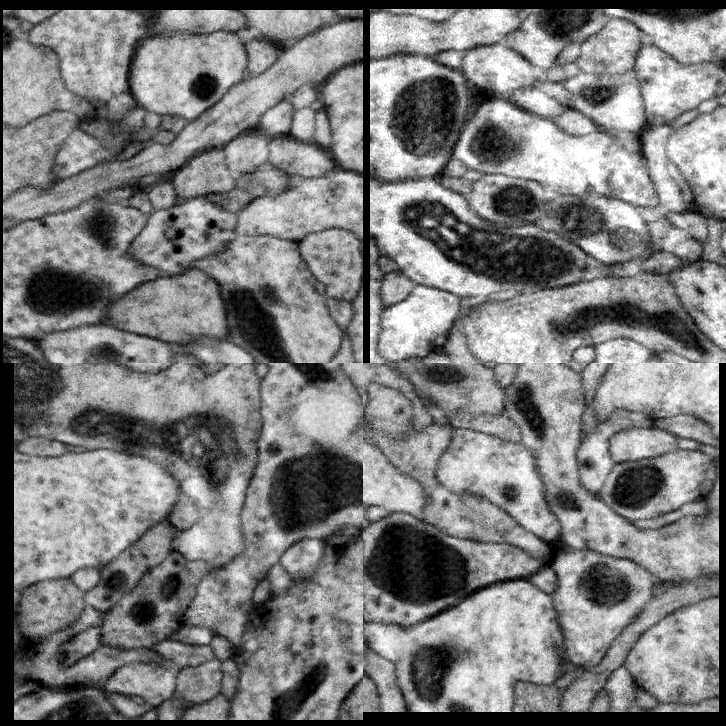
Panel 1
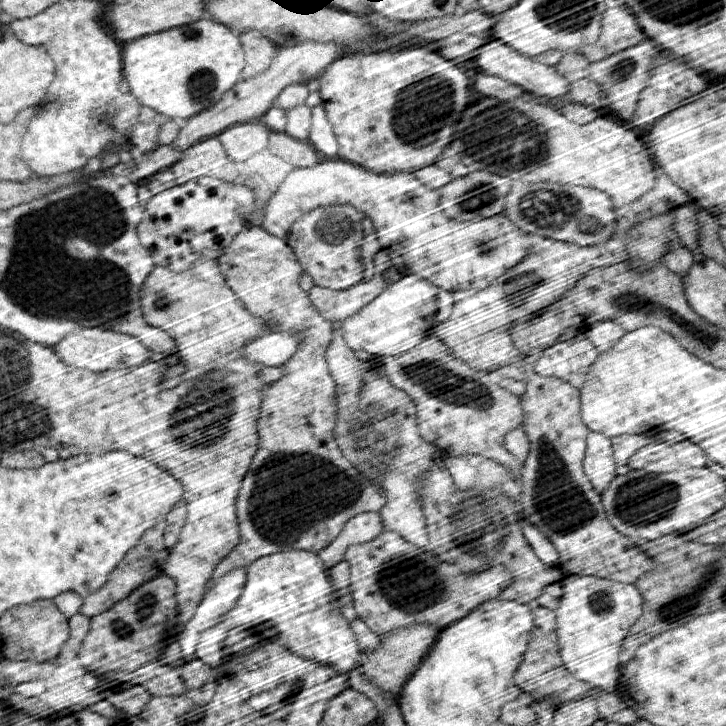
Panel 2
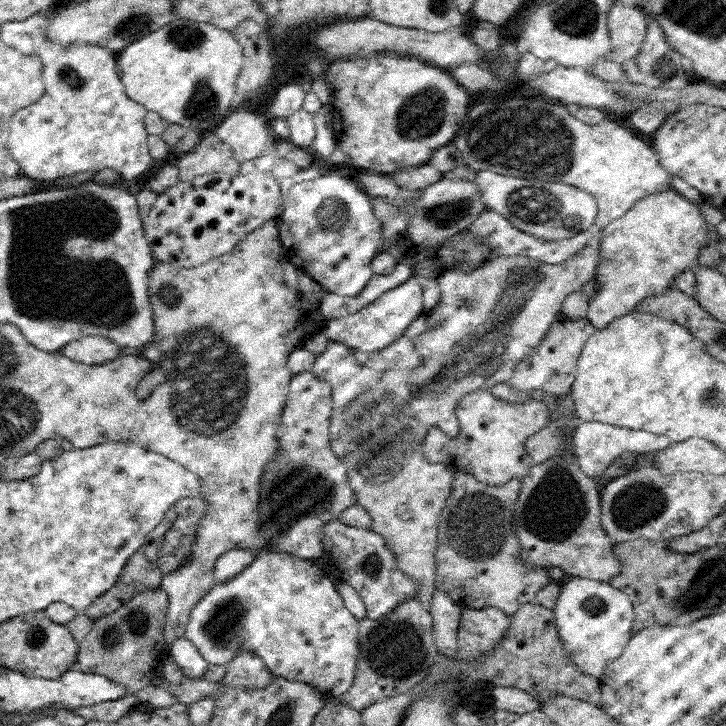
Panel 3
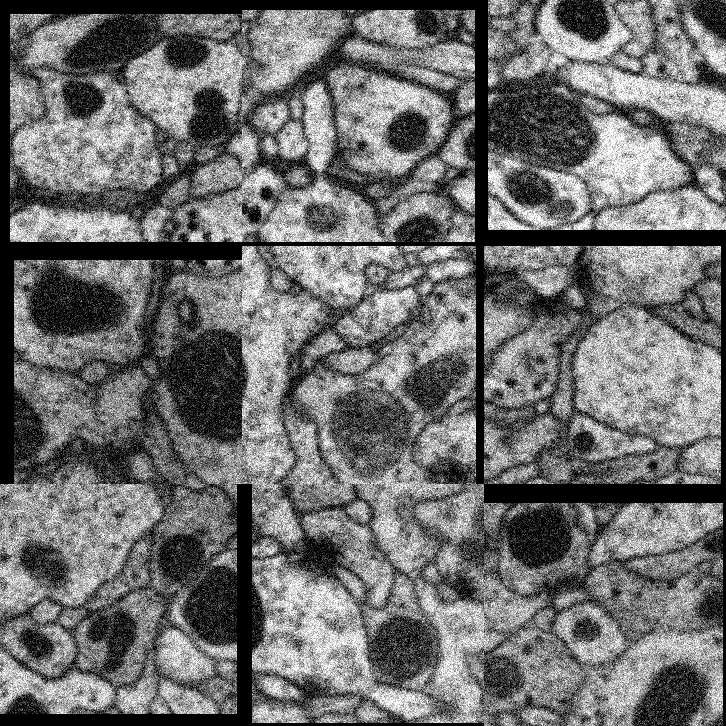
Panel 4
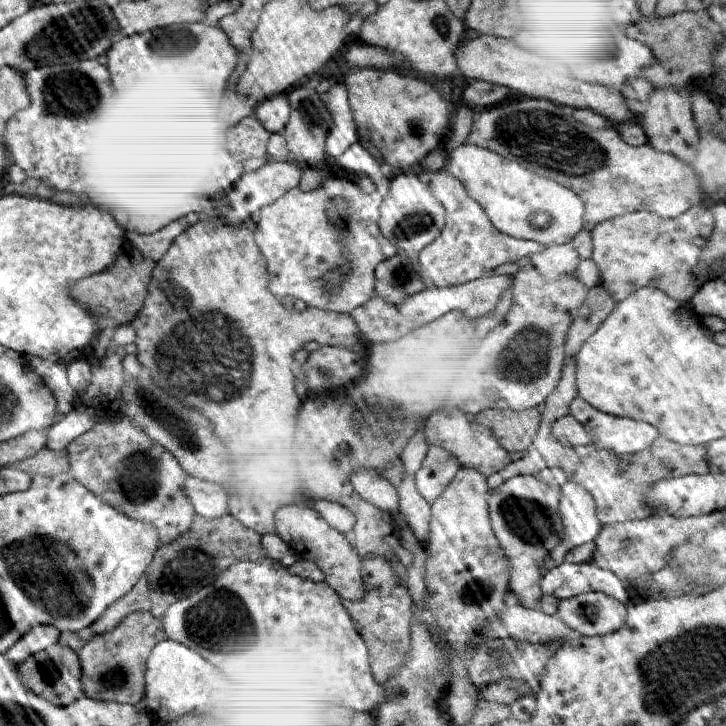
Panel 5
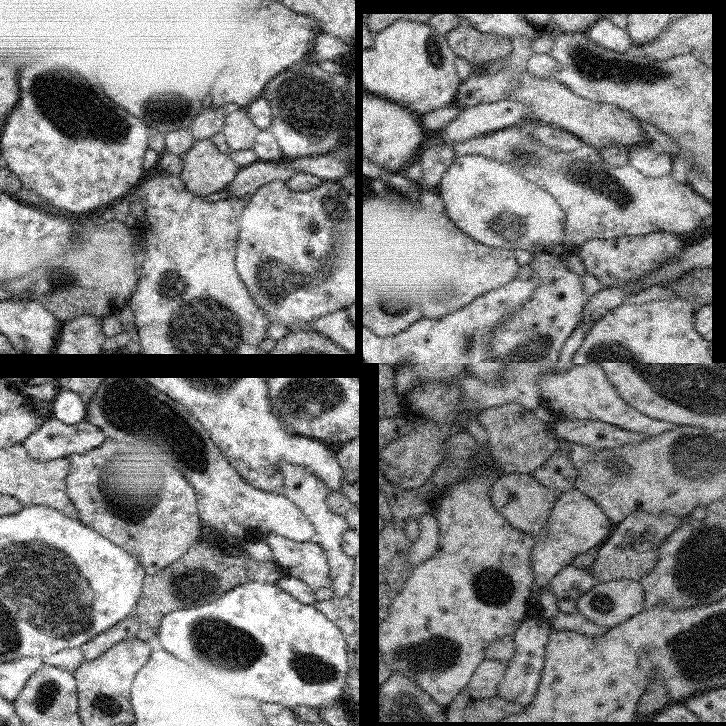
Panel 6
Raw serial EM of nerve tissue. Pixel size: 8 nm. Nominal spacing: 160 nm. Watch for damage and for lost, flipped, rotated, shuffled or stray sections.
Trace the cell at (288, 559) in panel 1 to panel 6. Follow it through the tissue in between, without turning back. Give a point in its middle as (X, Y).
(258, 642)

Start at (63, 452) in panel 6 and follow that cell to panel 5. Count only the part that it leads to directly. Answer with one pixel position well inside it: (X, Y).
(32, 443)

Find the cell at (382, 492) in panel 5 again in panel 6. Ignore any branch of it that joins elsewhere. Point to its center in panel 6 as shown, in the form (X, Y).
(196, 321)

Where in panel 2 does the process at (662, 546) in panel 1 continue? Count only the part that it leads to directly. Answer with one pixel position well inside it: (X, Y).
(556, 495)

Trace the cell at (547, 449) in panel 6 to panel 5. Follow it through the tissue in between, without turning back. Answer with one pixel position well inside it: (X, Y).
(514, 430)

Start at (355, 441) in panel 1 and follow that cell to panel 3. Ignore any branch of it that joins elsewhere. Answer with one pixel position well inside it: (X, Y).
(305, 489)

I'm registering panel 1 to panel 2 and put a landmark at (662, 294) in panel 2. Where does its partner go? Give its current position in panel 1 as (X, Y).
(668, 303)

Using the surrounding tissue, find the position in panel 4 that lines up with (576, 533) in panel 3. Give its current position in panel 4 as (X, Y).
(573, 551)

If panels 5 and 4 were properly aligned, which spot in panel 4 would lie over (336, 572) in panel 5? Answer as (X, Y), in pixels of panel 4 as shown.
(346, 568)

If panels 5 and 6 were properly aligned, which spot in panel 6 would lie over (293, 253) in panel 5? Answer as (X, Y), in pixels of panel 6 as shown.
(284, 243)

